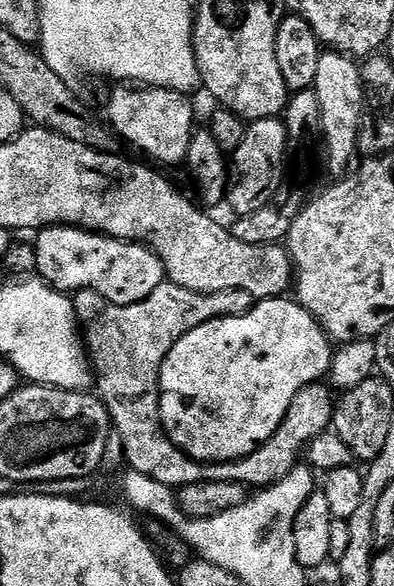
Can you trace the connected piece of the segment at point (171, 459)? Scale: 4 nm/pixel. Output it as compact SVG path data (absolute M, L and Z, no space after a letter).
M166 281L146 301L134 305L114 305L93 291L75 292L74 302L94 368L95 390L104 400L131 470L146 473L146 477L154 477L154 481L162 481L162 485L173 489L202 481L230 481L249 489L263 489L291 473L301 462L309 441L331 428L333 392L327 382L311 383L294 397L282 425L274 429L274 437L254 449L254 453L229 463L199 463L174 446L164 431L160 420L160 370L170 349L186 333L211 319L246 313L254 306L252 295L242 293L242 289L199 295Z

